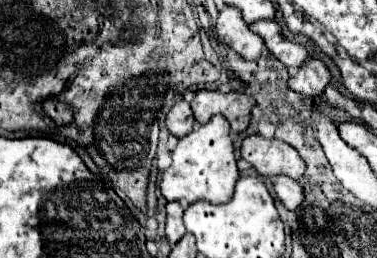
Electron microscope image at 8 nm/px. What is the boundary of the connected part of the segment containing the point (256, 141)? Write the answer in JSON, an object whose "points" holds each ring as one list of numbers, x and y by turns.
{"points":[[259,134,249,136,241,144,241,158,245,158,261,176,289,176,299,180,305,172,305,162,287,142,267,140]]}

